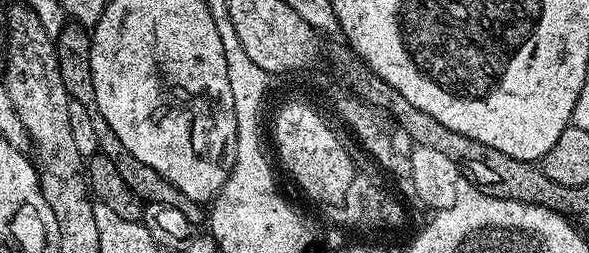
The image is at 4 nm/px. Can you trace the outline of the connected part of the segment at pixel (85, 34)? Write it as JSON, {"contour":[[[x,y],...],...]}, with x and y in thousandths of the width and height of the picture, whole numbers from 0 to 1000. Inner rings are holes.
{"contour":[[[114,95],[102,123],[98,146],[92,154],[92,174],[97,253],[104,269],[104,316],[110,332],[110,364],[115,391],[131,411],[144,411],[144,427],[154,439],[168,605],[183,609],[188,621],[199,648],[205,696],[212,696],[212,727],[219,727],[219,743],[226,743],[229,771],[234,783],[241,783],[244,802],[272,798],[273,806],[294,806],[294,822],[307,822],[307,838],[314,838],[314,854],[321,854],[324,877],[333,885],[343,881],[343,862],[345,874],[348,862],[346,818],[340,802],[316,783],[301,743],[289,735],[273,692],[260,680],[260,664],[253,664],[253,648],[239,648],[239,632],[233,632],[233,617],[219,605],[212,585],[212,569],[205,569],[205,553],[199,553],[192,506],[185,506],[185,490],[171,458],[171,443],[161,431],[158,285],[154,281],[154,134],[149,107],[132,95]]]}

